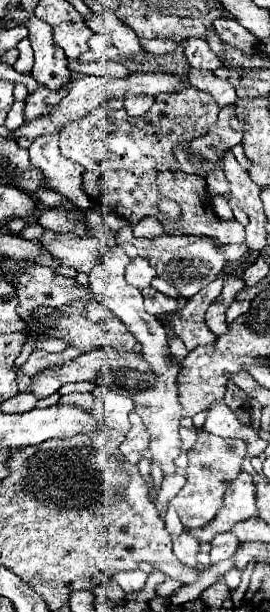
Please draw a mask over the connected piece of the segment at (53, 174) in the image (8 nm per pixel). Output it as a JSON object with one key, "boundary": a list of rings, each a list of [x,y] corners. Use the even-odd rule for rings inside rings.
{"boundary":[[[59,132],[57,134],[45,134],[41,138],[35,138],[29,156],[33,164],[37,164],[43,170],[43,176],[49,180],[49,186],[67,196],[79,210],[87,210],[91,206],[89,196],[81,190],[81,174],[83,168],[59,154]]]}

